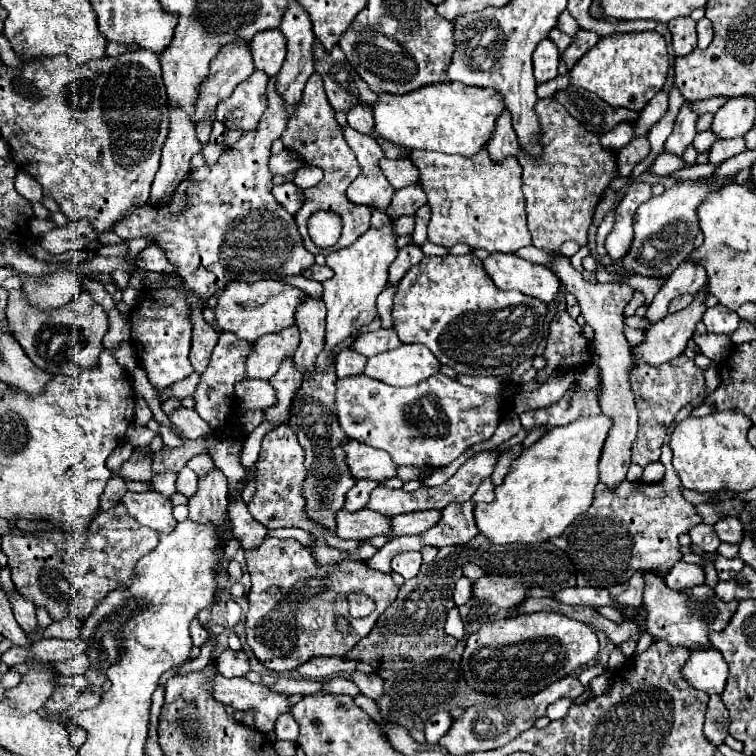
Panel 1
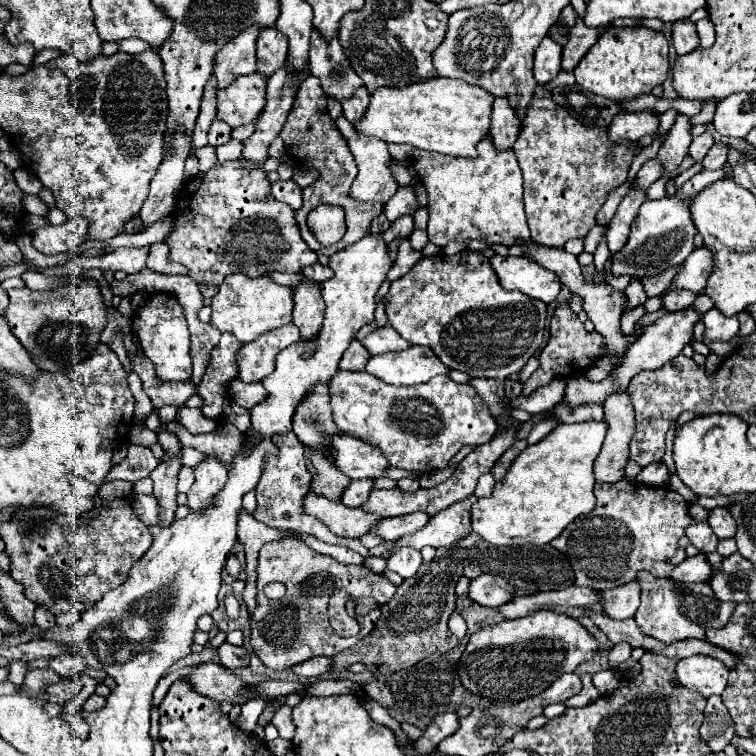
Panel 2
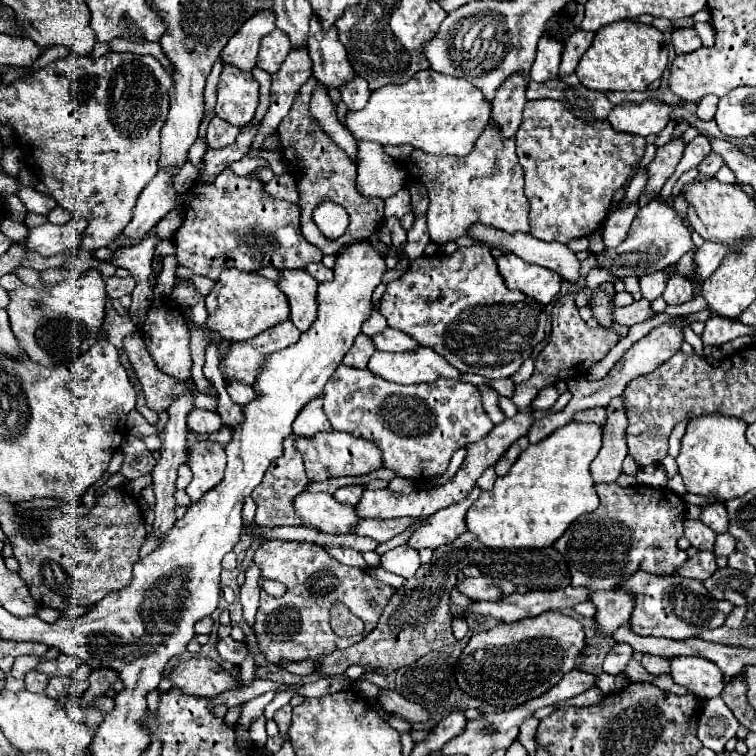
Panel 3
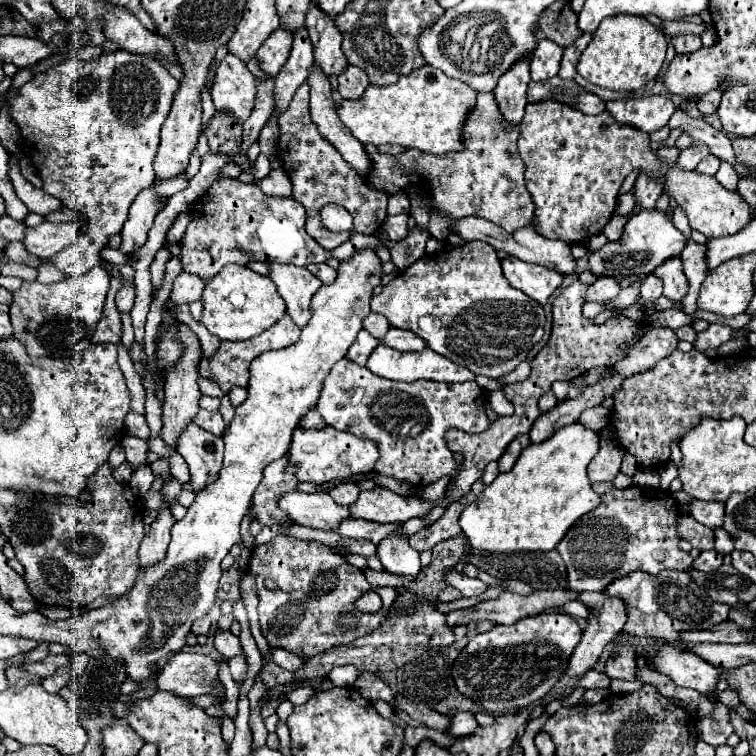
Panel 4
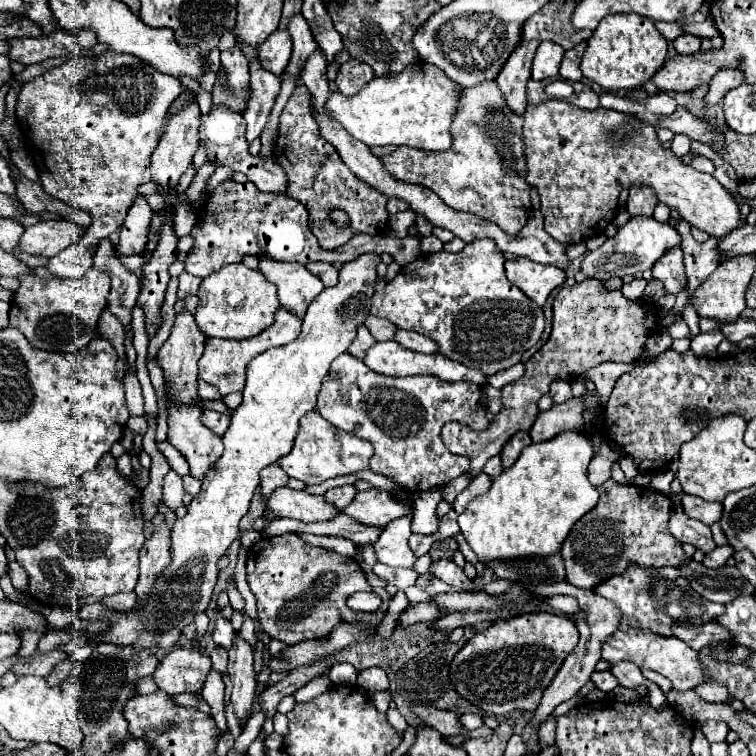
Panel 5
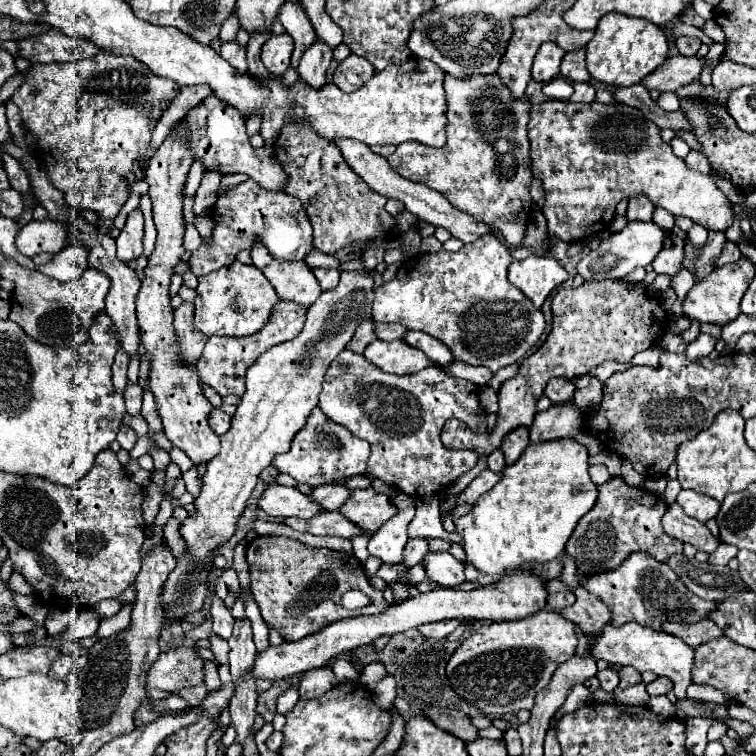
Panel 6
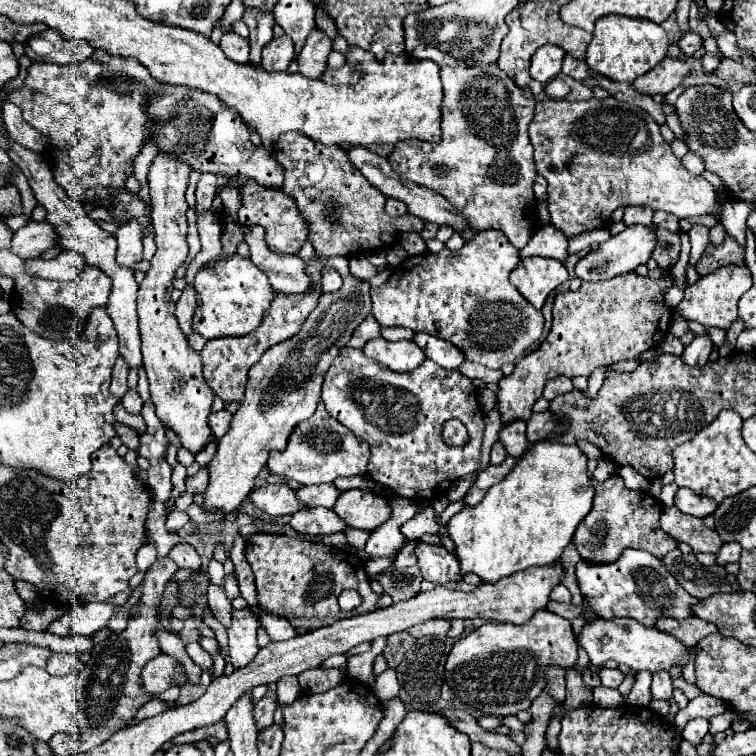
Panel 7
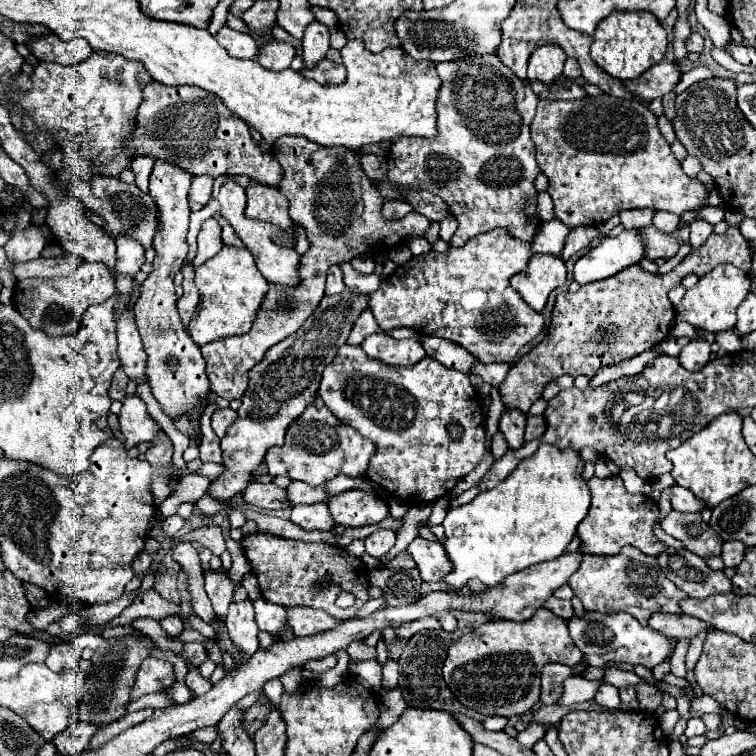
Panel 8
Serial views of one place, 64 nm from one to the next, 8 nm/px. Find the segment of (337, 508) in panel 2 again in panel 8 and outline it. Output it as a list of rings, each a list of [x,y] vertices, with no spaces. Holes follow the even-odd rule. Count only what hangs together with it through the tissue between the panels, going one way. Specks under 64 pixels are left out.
[[[252,482],[244,494],[242,494],[246,504],[258,506],[262,510],[280,510],[288,508],[288,494],[286,488],[278,488],[276,484],[262,484],[262,482]]]

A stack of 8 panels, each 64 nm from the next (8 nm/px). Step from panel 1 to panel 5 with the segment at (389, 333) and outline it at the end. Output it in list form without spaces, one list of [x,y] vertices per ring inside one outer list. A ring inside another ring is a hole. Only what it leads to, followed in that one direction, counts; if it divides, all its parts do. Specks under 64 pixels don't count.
[[[398,330],[394,334],[394,342],[398,342],[402,348],[414,350],[414,352],[424,352],[424,354],[436,354],[438,348],[432,340],[428,340],[426,336],[418,334],[418,332],[410,332],[410,330]]]

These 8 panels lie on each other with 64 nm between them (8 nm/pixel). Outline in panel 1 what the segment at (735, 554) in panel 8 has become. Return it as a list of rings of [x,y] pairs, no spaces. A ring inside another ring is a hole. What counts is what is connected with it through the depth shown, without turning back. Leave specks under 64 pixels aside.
[[[678,562],[664,578],[668,588],[672,590],[684,590],[684,588],[694,588],[704,584],[704,570],[700,564],[688,564],[688,562]]]

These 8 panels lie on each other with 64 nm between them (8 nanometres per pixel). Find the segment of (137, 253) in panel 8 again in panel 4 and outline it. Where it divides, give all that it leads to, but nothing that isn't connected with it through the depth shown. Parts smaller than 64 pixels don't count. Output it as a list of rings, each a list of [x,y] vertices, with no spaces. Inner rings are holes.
[[[144,188],[130,206],[130,216],[122,228],[122,254],[130,254],[146,242],[146,234],[154,224],[156,214],[164,208],[162,196],[154,188]]]

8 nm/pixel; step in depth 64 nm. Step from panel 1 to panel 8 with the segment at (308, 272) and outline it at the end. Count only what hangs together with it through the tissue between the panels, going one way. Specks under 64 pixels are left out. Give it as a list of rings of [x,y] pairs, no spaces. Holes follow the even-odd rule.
[[[332,266],[328,270],[328,276],[326,276],[326,294],[338,294],[344,290],[344,282],[342,282],[342,270],[340,266]]]

